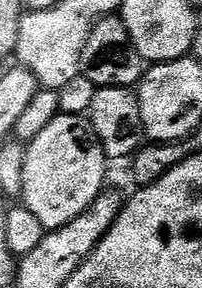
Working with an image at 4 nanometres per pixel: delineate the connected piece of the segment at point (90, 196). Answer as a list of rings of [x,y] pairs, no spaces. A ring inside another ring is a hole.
[[[61,113],[54,123],[50,123],[50,127],[43,129],[38,139],[27,142],[22,167],[22,203],[34,211],[46,231],[66,227],[66,223],[83,215],[105,188],[104,165],[104,149],[87,116]]]

